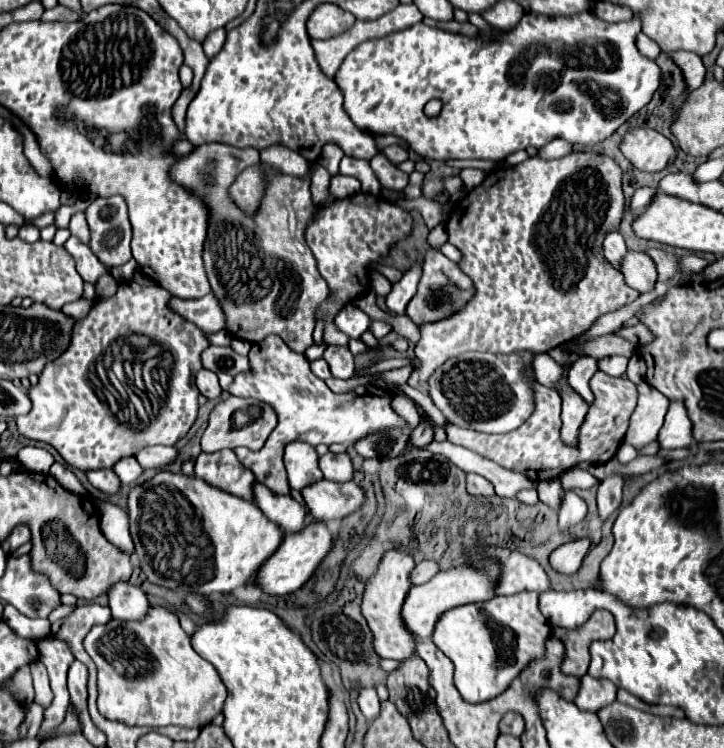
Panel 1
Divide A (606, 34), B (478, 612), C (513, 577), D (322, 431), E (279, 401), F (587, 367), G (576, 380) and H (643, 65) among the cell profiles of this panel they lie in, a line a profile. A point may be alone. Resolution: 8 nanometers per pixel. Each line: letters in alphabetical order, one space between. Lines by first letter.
A H
B
C
D E
F G

